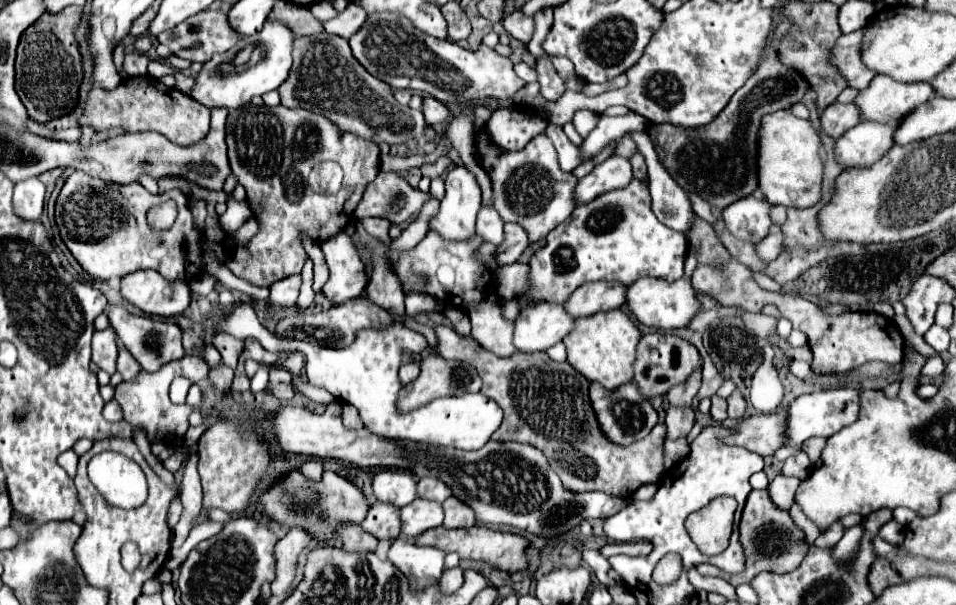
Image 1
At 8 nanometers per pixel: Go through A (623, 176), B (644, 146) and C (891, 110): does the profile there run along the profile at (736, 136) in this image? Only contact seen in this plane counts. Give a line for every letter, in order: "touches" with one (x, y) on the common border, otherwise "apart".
A: apart
B: touches (662, 165)
C: apart

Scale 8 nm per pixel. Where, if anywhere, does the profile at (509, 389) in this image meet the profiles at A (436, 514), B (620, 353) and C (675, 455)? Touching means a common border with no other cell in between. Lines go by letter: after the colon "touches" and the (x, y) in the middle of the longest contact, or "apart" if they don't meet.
A: apart
B: touches (577, 371)
C: touches (662, 454)

